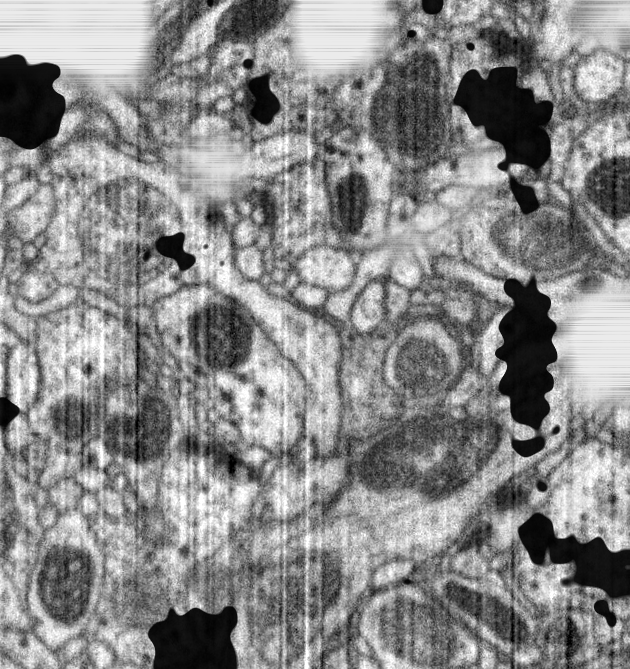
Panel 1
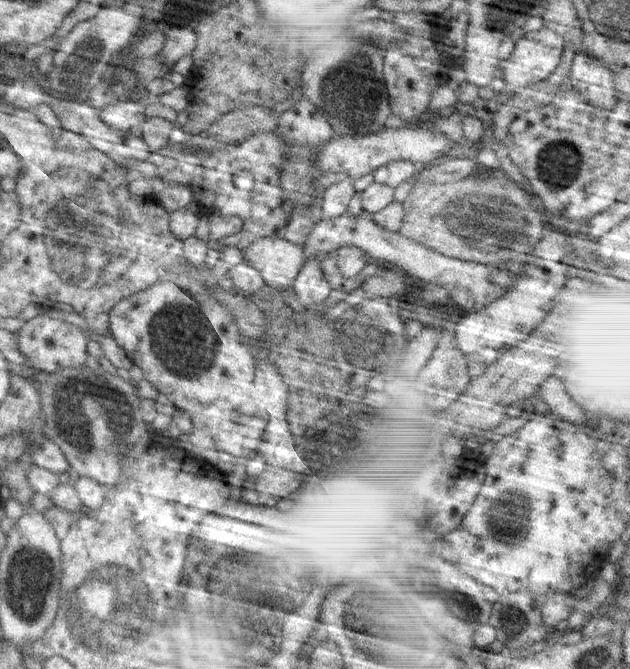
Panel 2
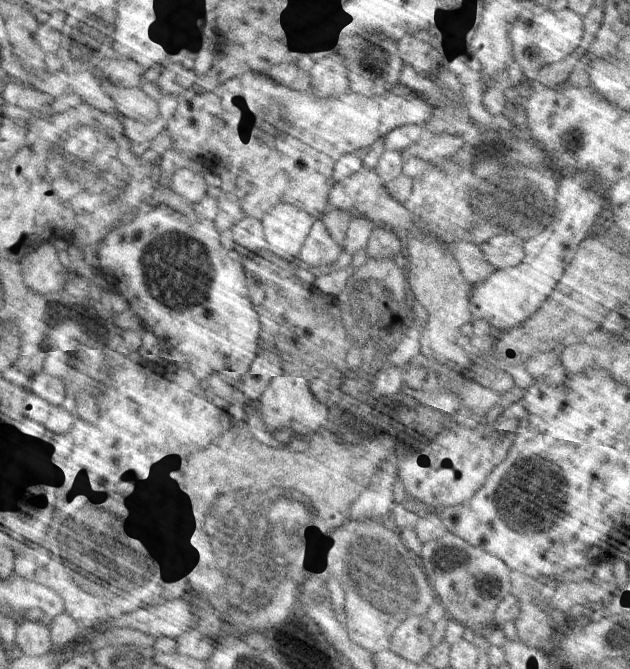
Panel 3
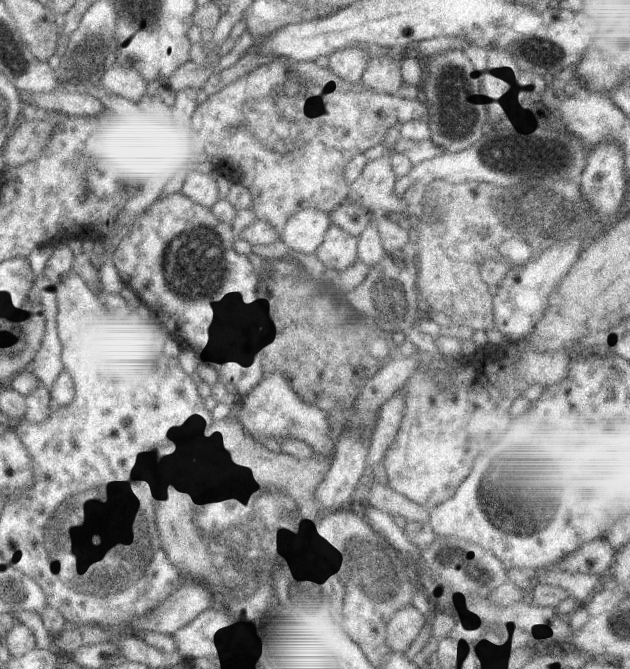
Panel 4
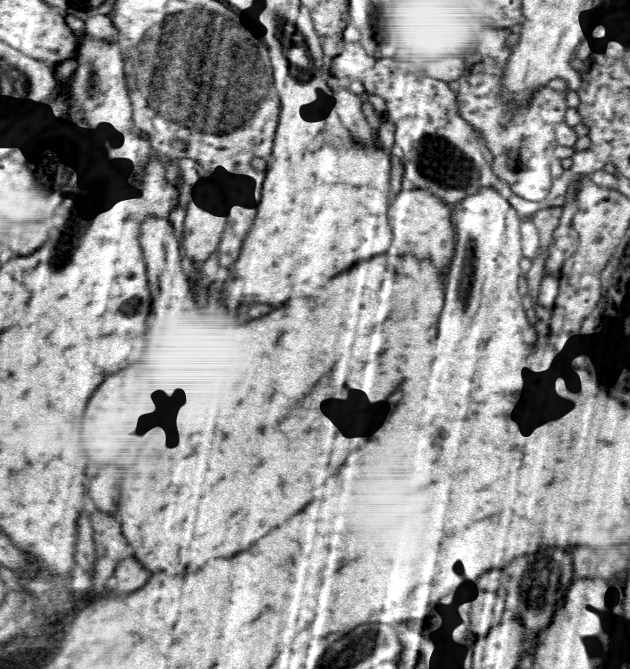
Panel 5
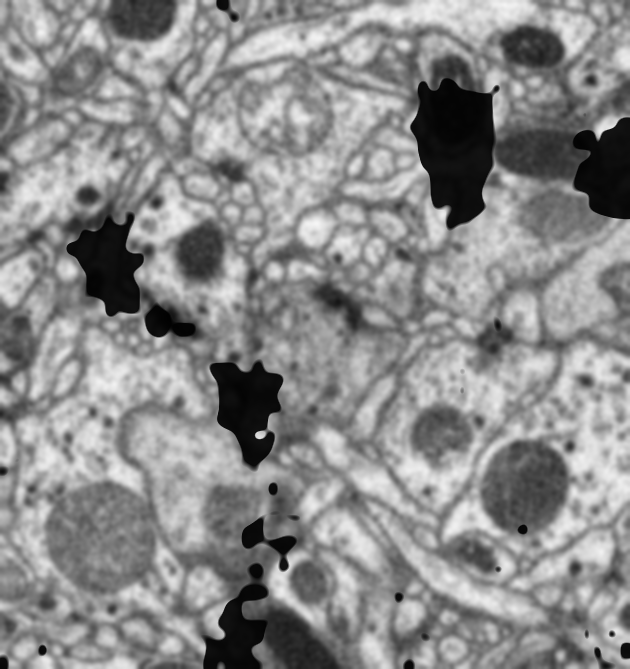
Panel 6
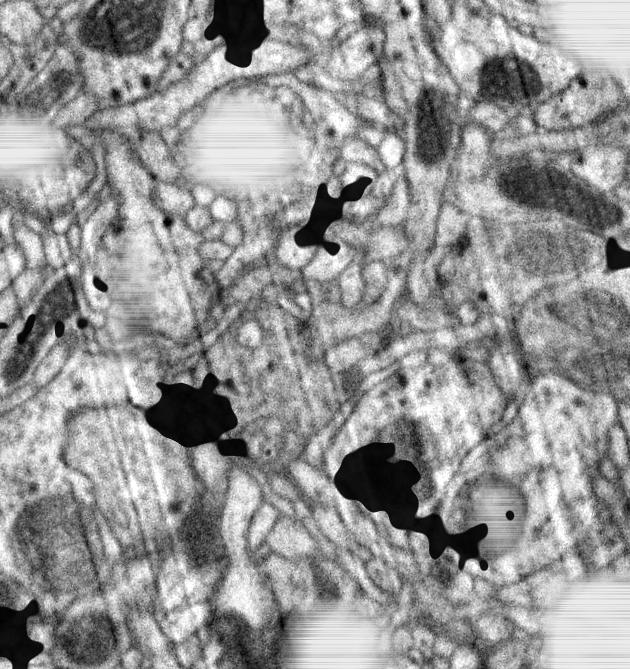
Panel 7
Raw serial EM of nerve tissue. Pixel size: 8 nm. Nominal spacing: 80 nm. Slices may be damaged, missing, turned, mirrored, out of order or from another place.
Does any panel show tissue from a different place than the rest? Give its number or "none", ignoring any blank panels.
5

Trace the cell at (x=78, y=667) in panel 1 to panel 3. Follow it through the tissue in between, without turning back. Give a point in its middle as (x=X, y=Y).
(x=33, y=638)

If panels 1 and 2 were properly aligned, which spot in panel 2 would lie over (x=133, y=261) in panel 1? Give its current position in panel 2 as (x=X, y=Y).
(x=91, y=271)

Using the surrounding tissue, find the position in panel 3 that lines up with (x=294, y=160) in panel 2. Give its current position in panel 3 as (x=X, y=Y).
(x=305, y=127)

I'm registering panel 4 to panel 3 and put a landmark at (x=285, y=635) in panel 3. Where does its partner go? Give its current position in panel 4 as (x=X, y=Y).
(x=270, y=634)

